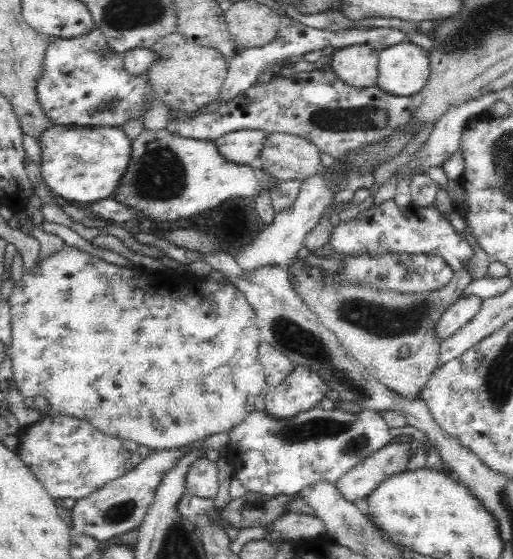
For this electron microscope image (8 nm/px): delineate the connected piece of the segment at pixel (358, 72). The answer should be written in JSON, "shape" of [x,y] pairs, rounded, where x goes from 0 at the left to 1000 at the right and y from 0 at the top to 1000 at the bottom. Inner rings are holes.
{"shape":[[[676,81],[653,88],[645,125],[669,148],[708,159],[733,152],[737,89],[721,81]]]}

